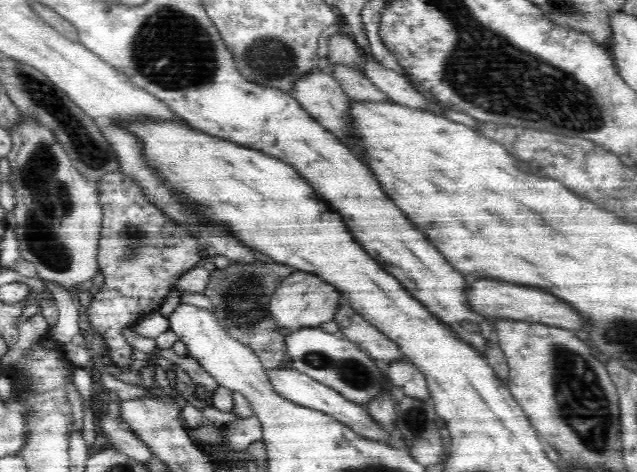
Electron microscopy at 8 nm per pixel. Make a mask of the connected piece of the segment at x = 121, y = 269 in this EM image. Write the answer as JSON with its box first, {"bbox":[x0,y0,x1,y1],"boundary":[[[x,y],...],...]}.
{"bbox":[87,171,202,369],"boundary":[[[113,171],[94,183],[103,212],[97,255],[102,287],[94,291],[94,302],[87,308],[88,324],[106,343],[111,360],[120,369],[129,369],[132,347],[122,339],[122,327],[136,325],[162,305],[182,274],[200,263],[202,246],[162,206],[151,203],[131,175]]]}

